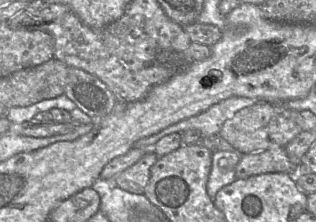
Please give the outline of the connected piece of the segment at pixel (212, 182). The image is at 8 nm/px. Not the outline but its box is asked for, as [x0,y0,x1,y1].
[207,151,244,200]

